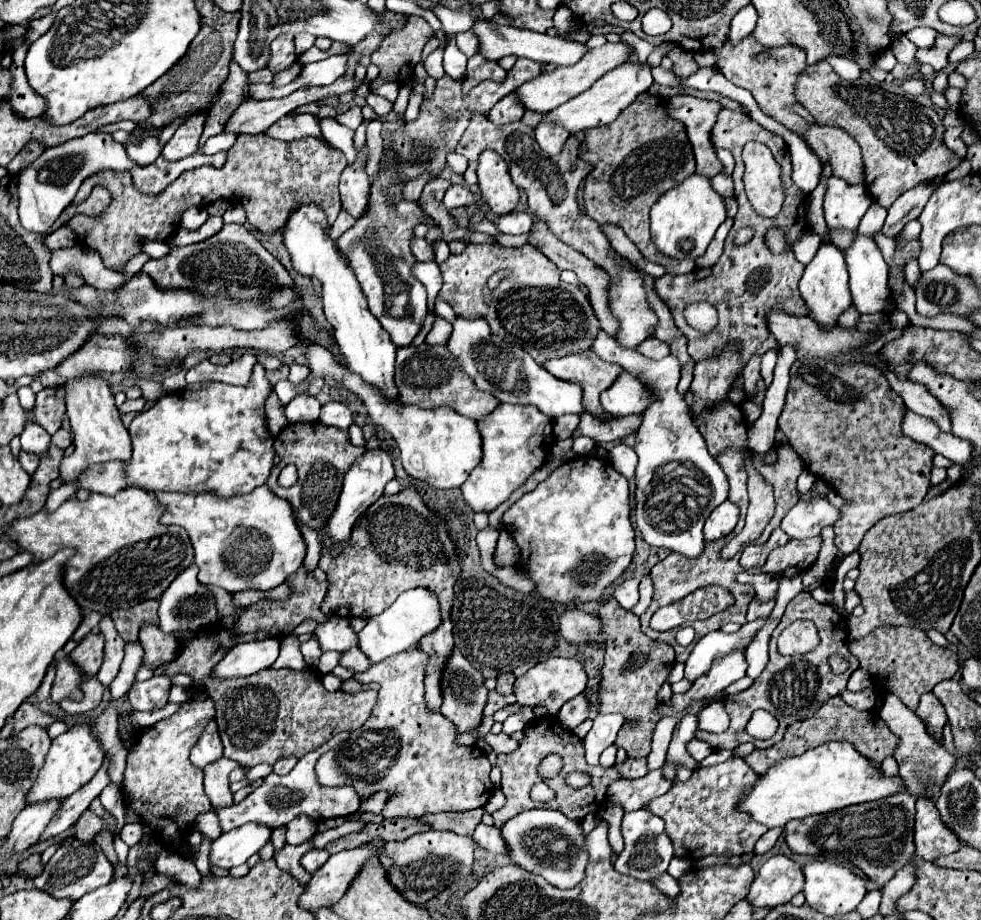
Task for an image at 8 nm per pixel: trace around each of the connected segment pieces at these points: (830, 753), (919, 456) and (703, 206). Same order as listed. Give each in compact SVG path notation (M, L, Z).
M825 742L801 756L787 756L769 766L769 770L753 784L749 794L739 802L739 812L753 816L753 820L765 824L767 828L783 828L795 818L825 814L869 800L881 800L897 794L899 790L903 790L903 780L899 776L891 778L875 772L867 758L853 748L853 744Z
M821 360L821 368L817 370L801 370L799 372L799 388L789 388L787 392L787 402L785 402L785 408L783 408L783 414L779 418L779 430L789 438L789 444L795 448L795 452L801 456L801 460L805 462L807 470L813 472L817 478L825 480L829 488L833 488L835 492L839 492L839 496L843 496L845 500L849 500L849 504L845 504L841 508L841 520L834 524L835 533L835 545L848 555L855 552L865 536L865 532L881 518L885 516L891 516L891 514L899 514L899 512L907 512L909 508L915 508L917 504L921 504L921 500L925 498L927 490L929 490L929 474L931 474L931 462L933 462L933 456L935 452L925 446L925 444L919 444L915 440L911 440L909 436L903 434L901 430L901 422L903 422L903 412L905 412L905 404L901 400L901 396L897 392L891 390L887 378L883 376L881 370L877 370L875 366L867 366L867 364L835 364L835 362L829 362L829 360Z
M701 174L687 176L681 184L667 190L651 208L651 238L655 246L671 258L699 258L705 254L715 230L727 218L725 200L719 196L711 180Z

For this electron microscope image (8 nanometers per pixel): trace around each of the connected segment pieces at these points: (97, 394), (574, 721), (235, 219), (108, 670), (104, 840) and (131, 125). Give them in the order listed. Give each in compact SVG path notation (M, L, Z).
M97 374L75 378L67 382L67 416L73 428L73 444L75 452L61 462L61 478L67 482L75 478L81 470L97 462L129 462L131 460L131 436L123 426L109 382Z
M579 694L579 696L575 696L575 700L569 700L567 704L563 704L561 712L557 714L557 720L561 722L561 726L565 730L573 730L587 716L589 716L589 702L587 702L585 694Z
M239 204L229 206L227 212L223 214L223 220L225 224L245 224L245 210Z
M103 616L101 622L99 622L99 628L101 628L103 636L105 636L105 658L103 658L101 670L97 672L95 678L97 678L103 686L109 686L109 684L113 682L113 678L117 676L117 672L119 672L119 666L121 666L121 660L123 660L125 642L123 642L123 638L117 634L111 616Z
M101 832L101 834L95 838L95 842L101 846L101 850L105 852L107 860L109 860L113 866L117 866L119 860L117 860L117 854L115 854L115 850L113 850L113 834L109 834L109 832Z
M125 120L125 122L117 122L117 123L105 125L103 126L103 128L99 128L97 132L109 132L109 134L111 134L111 132L115 132L117 130L123 130L131 134L133 130L135 130L135 126L137 126L135 122L129 122L129 120Z

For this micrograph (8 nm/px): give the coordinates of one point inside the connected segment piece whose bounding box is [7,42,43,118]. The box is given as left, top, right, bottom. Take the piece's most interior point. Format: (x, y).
(24, 103)

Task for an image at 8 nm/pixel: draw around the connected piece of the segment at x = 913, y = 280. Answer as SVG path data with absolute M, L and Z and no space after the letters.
M916 259L909 260L904 270L905 278L908 284L913 287L920 279L921 272Z

